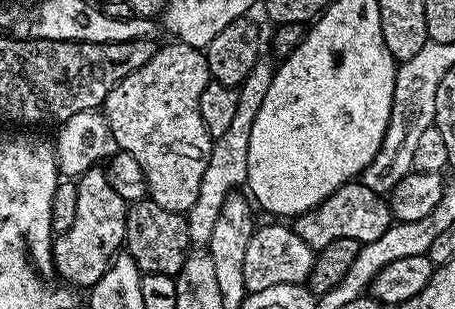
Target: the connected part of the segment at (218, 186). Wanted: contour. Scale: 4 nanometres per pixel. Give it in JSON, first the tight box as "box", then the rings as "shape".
{"box":[186,60,274,244],"shape":[[[261,60],[254,64],[250,76],[238,87],[238,108],[234,108],[234,117],[230,120],[230,128],[222,132],[212,143],[210,160],[206,164],[206,173],[202,175],[202,184],[198,184],[198,200],[186,212],[188,220],[188,236],[193,243],[207,244],[210,232],[214,232],[214,223],[218,221],[218,212],[222,212],[222,204],[226,204],[229,194],[243,187],[248,181],[248,153],[250,152],[250,128],[254,128],[254,116],[258,116],[258,108],[262,108],[262,100],[266,100],[266,92],[272,83],[274,66],[271,61]]]}

